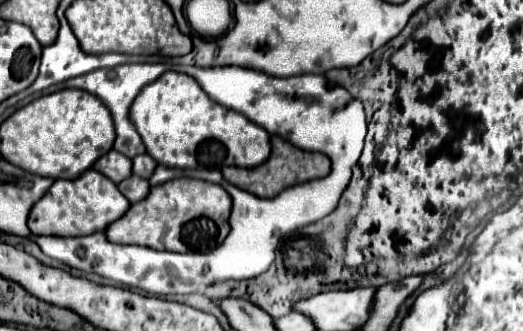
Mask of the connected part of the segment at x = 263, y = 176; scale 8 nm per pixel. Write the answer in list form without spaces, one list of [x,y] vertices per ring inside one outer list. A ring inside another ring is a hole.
[[[272,136],[272,154],[264,164],[260,164],[256,168],[230,166],[230,168],[224,168],[222,174],[228,182],[232,182],[238,188],[244,188],[250,194],[256,194],[260,198],[274,198],[284,188],[294,186],[298,180],[308,182],[308,180],[324,178],[326,174],[330,174],[330,160],[328,160],[328,156],[324,156],[320,152],[304,152],[280,136]]]

